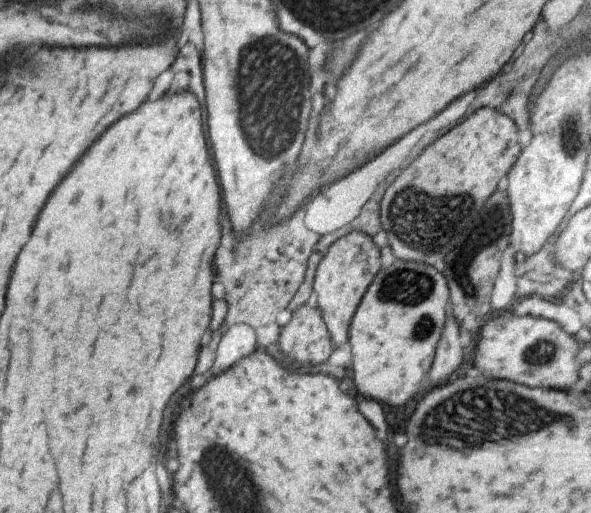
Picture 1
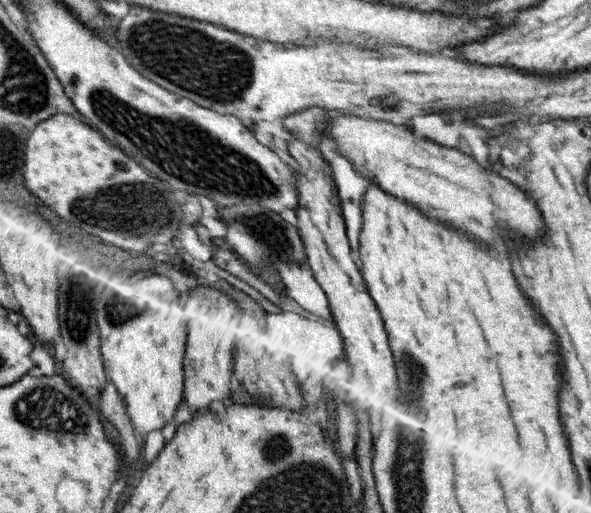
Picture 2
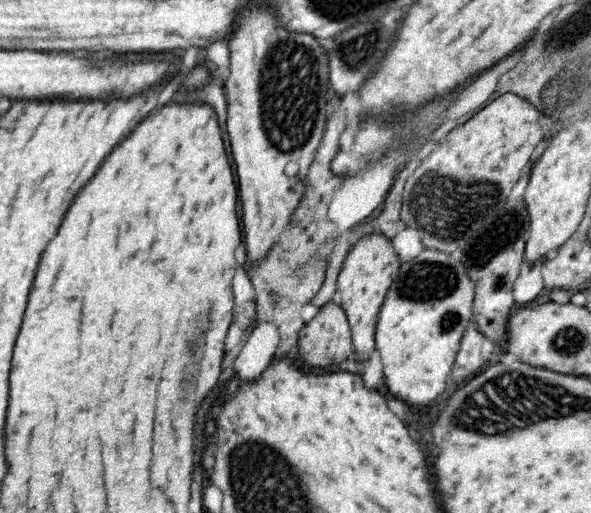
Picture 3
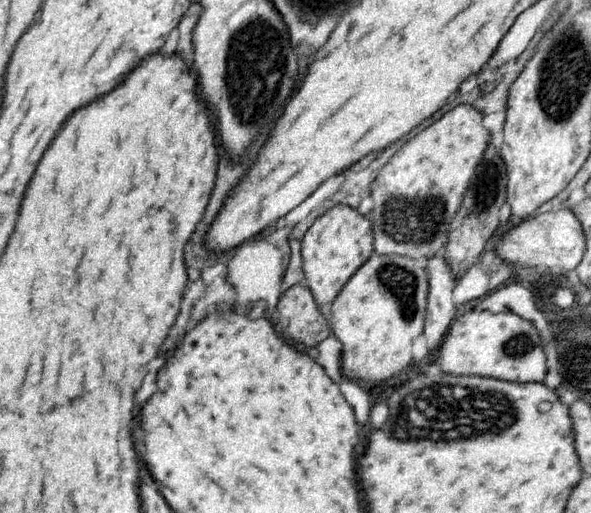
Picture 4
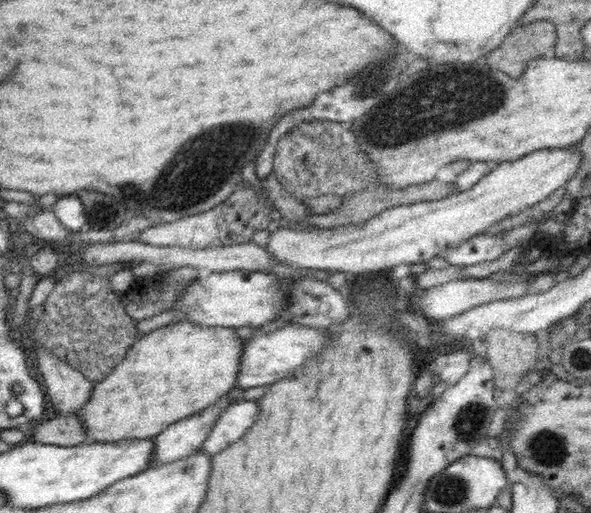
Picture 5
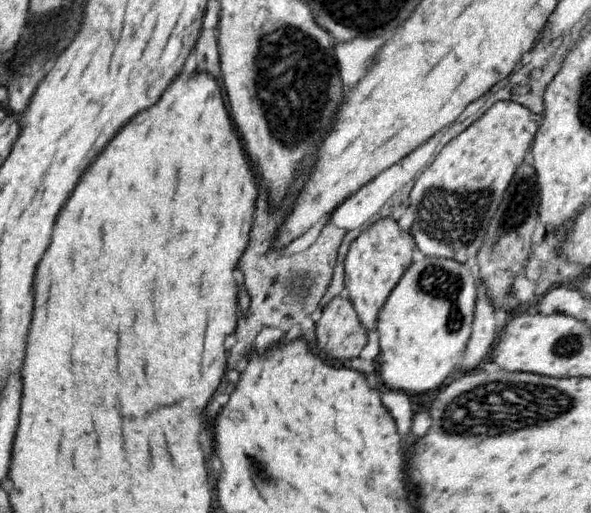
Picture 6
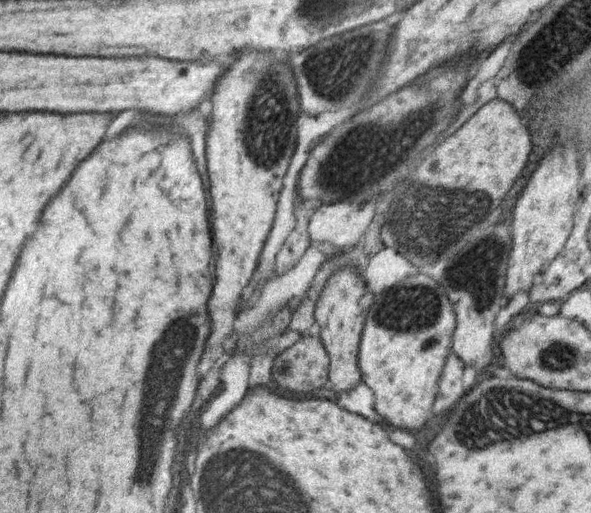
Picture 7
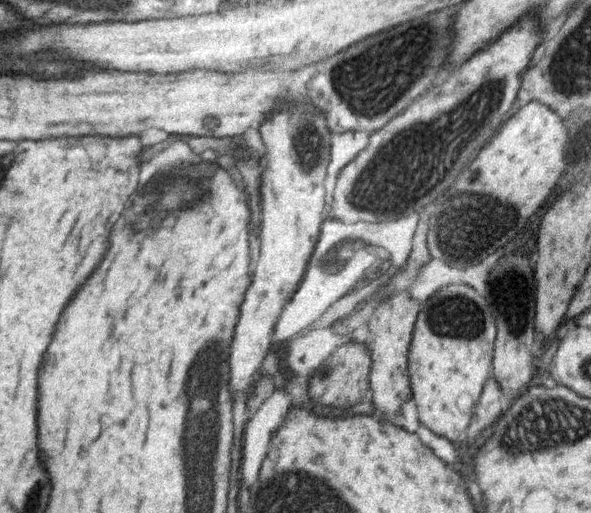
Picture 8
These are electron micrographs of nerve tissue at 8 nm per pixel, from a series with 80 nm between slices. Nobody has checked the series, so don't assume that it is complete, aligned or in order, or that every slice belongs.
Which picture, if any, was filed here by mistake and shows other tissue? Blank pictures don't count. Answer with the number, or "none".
5

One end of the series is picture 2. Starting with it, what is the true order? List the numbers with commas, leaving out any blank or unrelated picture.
2, 8, 7, 3, 1, 6, 4

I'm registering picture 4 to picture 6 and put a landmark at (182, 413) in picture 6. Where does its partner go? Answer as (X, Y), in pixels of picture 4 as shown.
(123, 394)

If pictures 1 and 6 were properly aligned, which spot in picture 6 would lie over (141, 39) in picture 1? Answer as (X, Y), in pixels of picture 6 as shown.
(160, 37)

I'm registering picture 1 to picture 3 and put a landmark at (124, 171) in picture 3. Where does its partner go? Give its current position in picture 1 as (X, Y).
(104, 176)

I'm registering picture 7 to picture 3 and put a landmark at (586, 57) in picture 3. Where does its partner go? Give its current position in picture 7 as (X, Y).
(566, 64)

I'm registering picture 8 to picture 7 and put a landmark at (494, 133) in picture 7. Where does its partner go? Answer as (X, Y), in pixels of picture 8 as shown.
(525, 142)

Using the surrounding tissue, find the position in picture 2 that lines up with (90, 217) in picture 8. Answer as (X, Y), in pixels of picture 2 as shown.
(516, 194)

